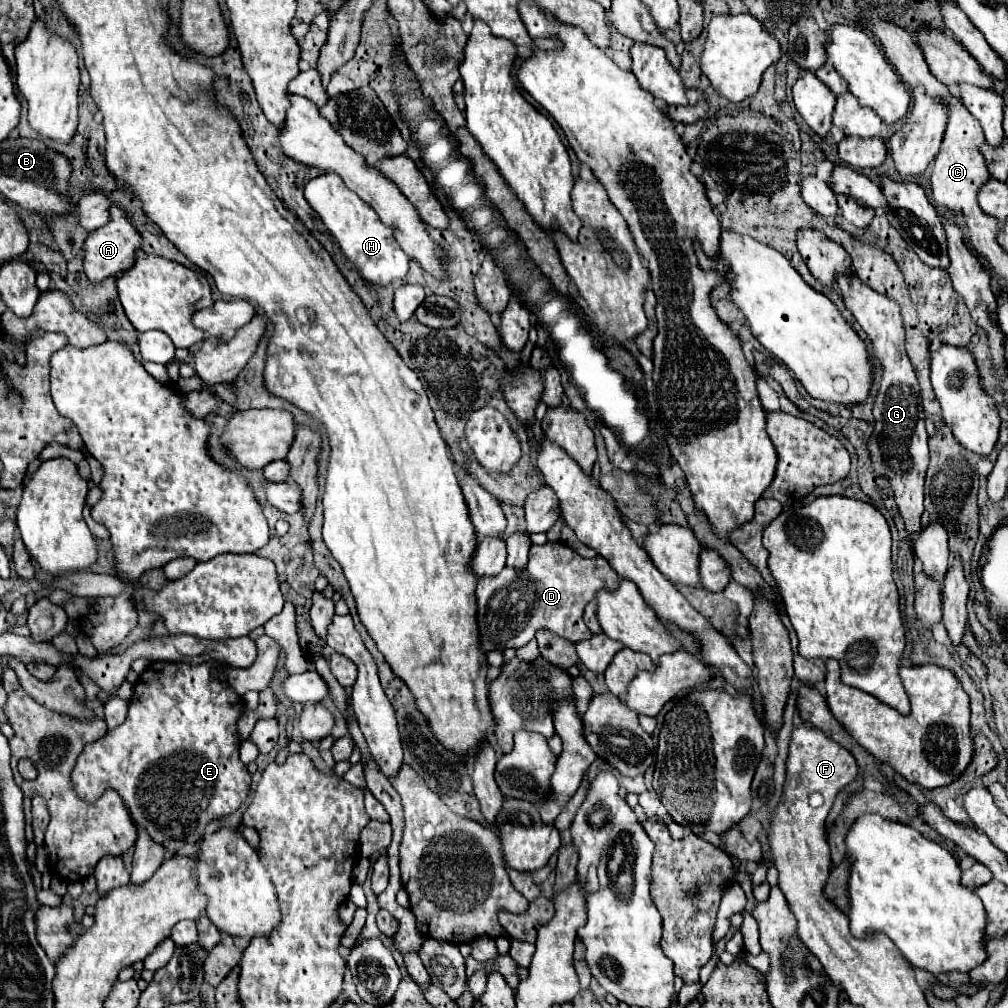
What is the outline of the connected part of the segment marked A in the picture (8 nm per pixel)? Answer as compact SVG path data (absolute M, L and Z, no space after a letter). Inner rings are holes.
M112 205L112 221L96 231L84 241L84 271L92 283L100 283L106 277L112 277L120 271L126 271L136 261L136 251L142 247L142 235L130 223L126 211L118 205Z

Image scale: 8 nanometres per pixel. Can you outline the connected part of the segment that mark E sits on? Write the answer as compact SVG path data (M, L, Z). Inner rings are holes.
M150 663L134 683L126 721L114 731L108 731L102 739L86 745L72 773L72 783L78 795L86 801L96 801L107 789L118 791L134 819L134 825L146 829L148 835L172 855L186 843L202 839L210 821L238 811L250 793L252 777L238 757L240 741L236 729L246 705L222 675L216 675L218 667L224 667L224 663Z

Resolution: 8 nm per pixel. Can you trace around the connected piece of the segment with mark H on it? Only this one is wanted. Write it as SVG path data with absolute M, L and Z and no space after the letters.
M324 173L324 175L308 181L306 189L304 189L304 197L310 203L310 207L320 215L320 219L324 221L328 231L338 239L342 253L358 267L360 275L366 281L376 283L376 285L388 285L394 279L404 281L404 277L408 273L410 257L398 245L394 231L390 227L386 227L384 223L380 223L376 211L368 203L364 203L354 191L350 191L342 183L340 175Z

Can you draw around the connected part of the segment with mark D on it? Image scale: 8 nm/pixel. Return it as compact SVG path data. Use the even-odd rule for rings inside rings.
M562 541L532 545L524 571L504 567L500 575L480 577L478 581L476 597L482 649L488 653L494 649L522 647L538 629L550 629L572 643L590 639L592 633L582 621L584 607L600 589L616 591L618 583L620 577L600 555L584 559Z

